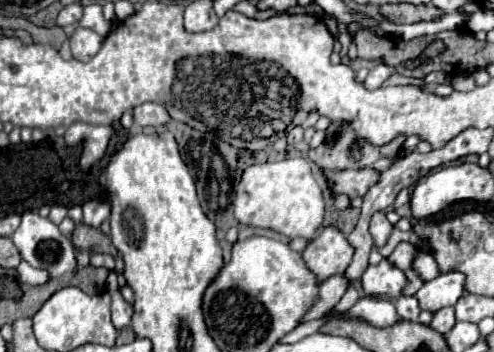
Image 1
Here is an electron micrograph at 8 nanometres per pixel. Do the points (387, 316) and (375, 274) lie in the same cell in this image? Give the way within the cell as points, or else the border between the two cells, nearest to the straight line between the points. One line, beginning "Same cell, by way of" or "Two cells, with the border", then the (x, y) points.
Two cells, with the border (362, 295), (370, 296), (371, 298), (377, 297), (382, 299), (393, 300)

